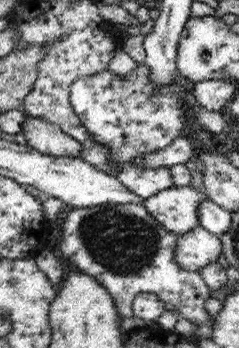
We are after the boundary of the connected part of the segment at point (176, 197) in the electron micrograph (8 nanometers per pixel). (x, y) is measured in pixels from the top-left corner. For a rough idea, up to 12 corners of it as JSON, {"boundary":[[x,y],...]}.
{"boundary":[[170,187],[143,199],[171,233],[199,225],[205,191]]}

